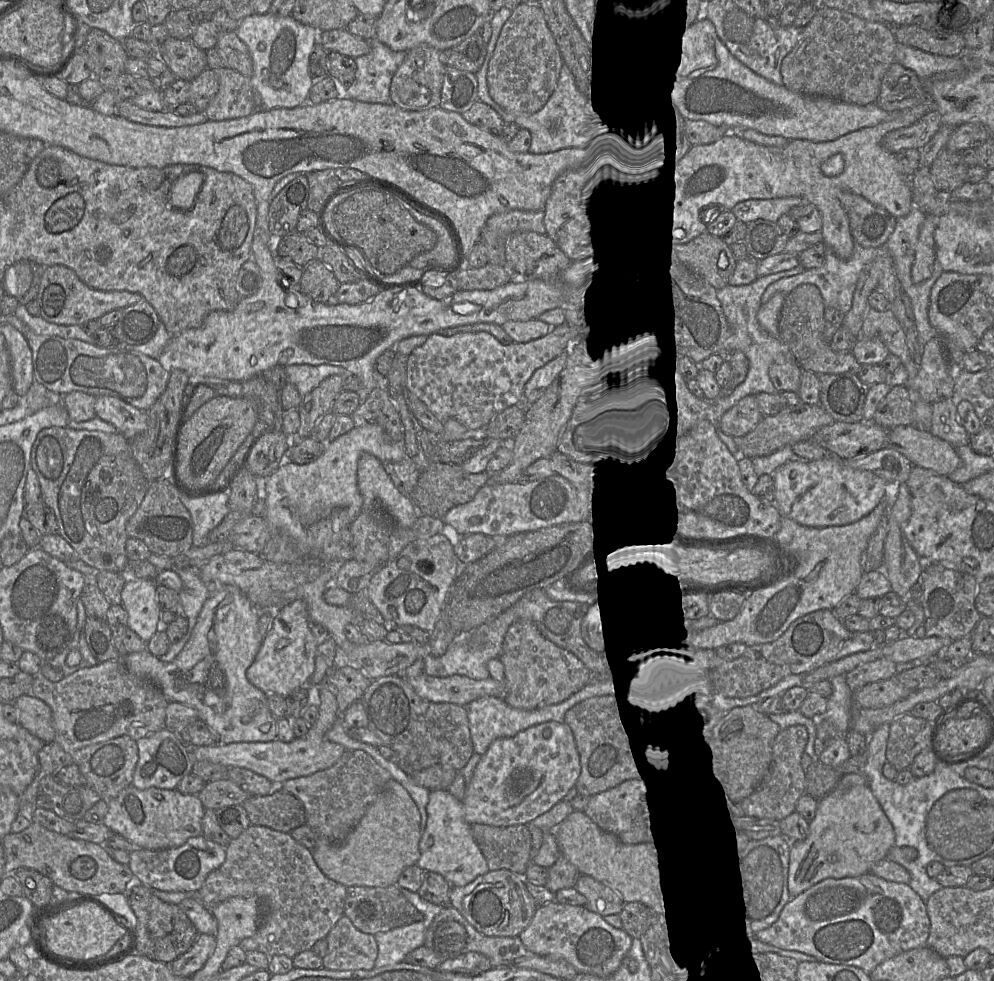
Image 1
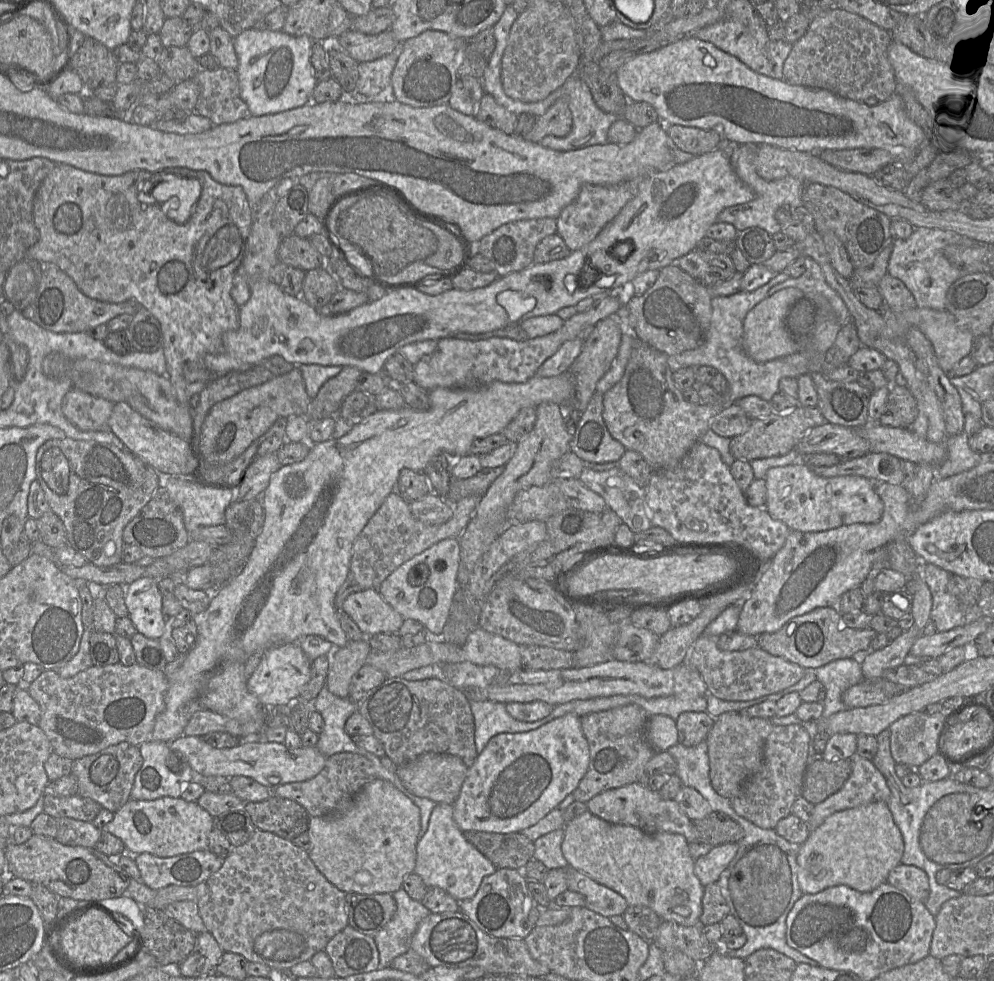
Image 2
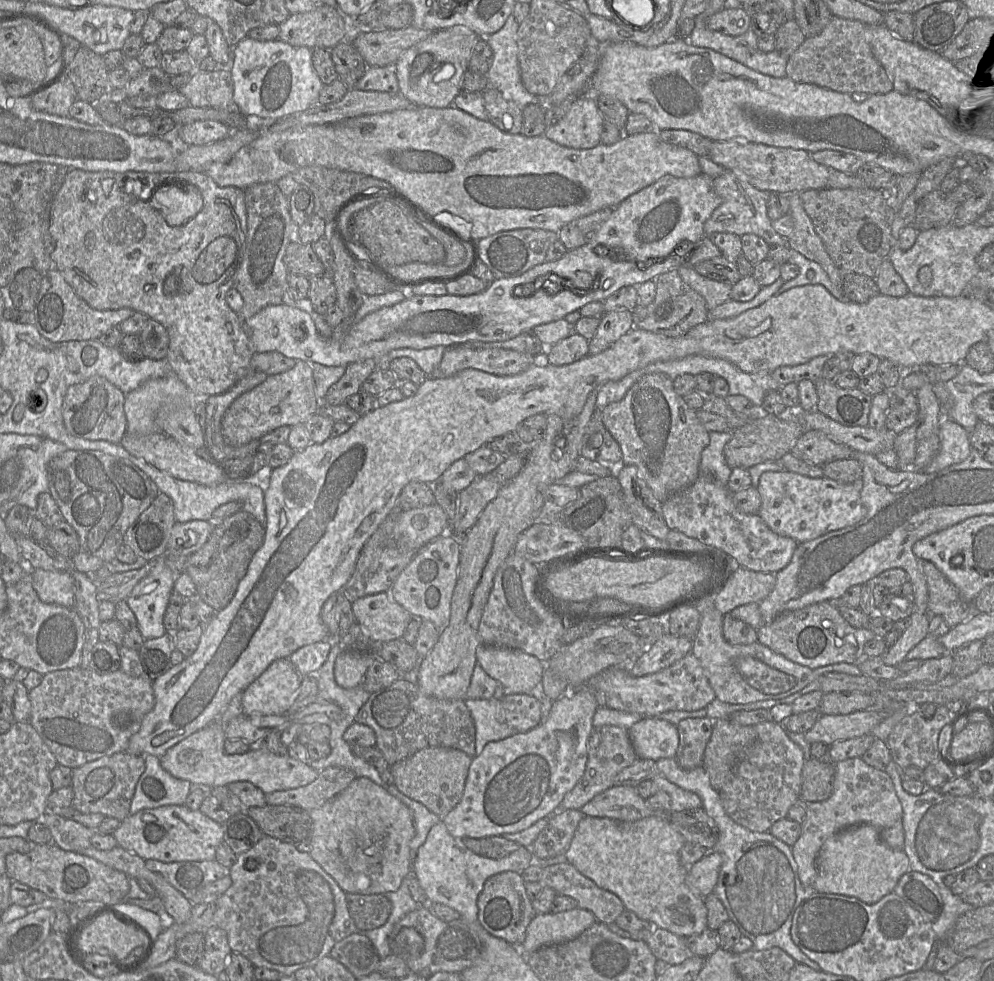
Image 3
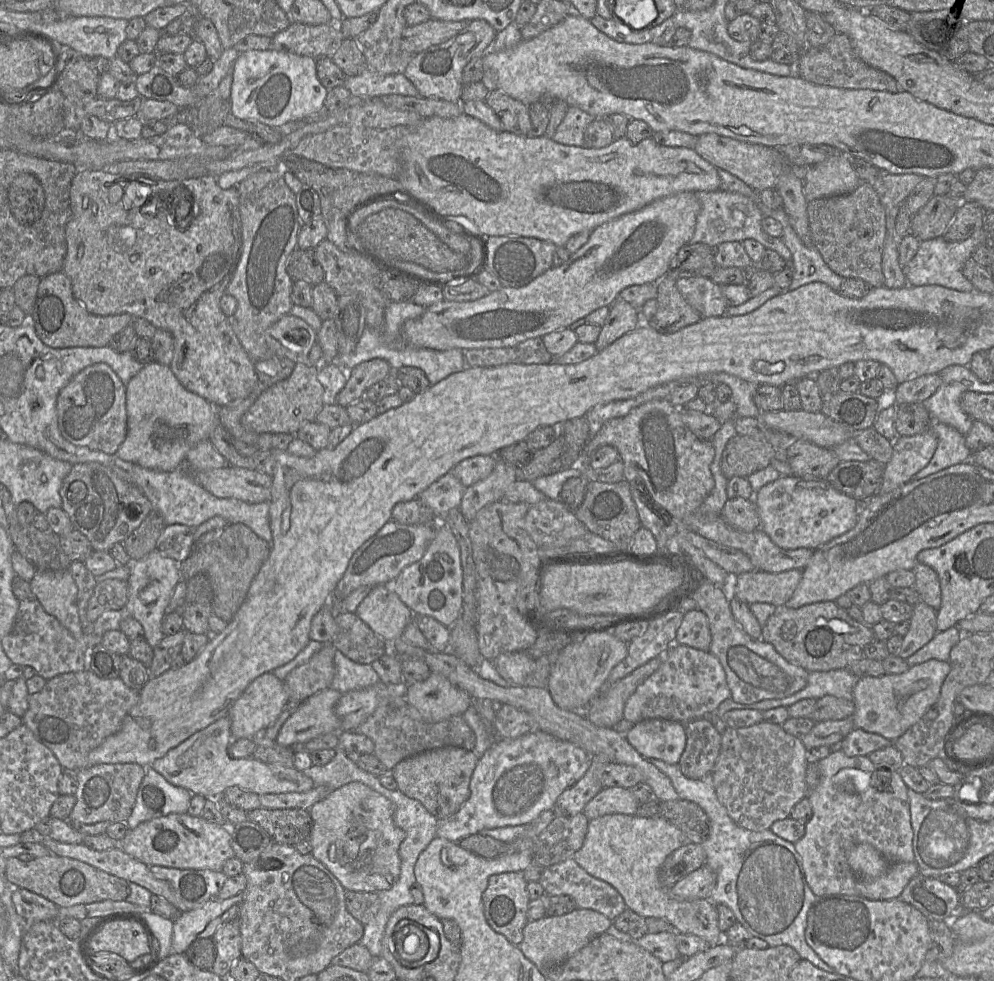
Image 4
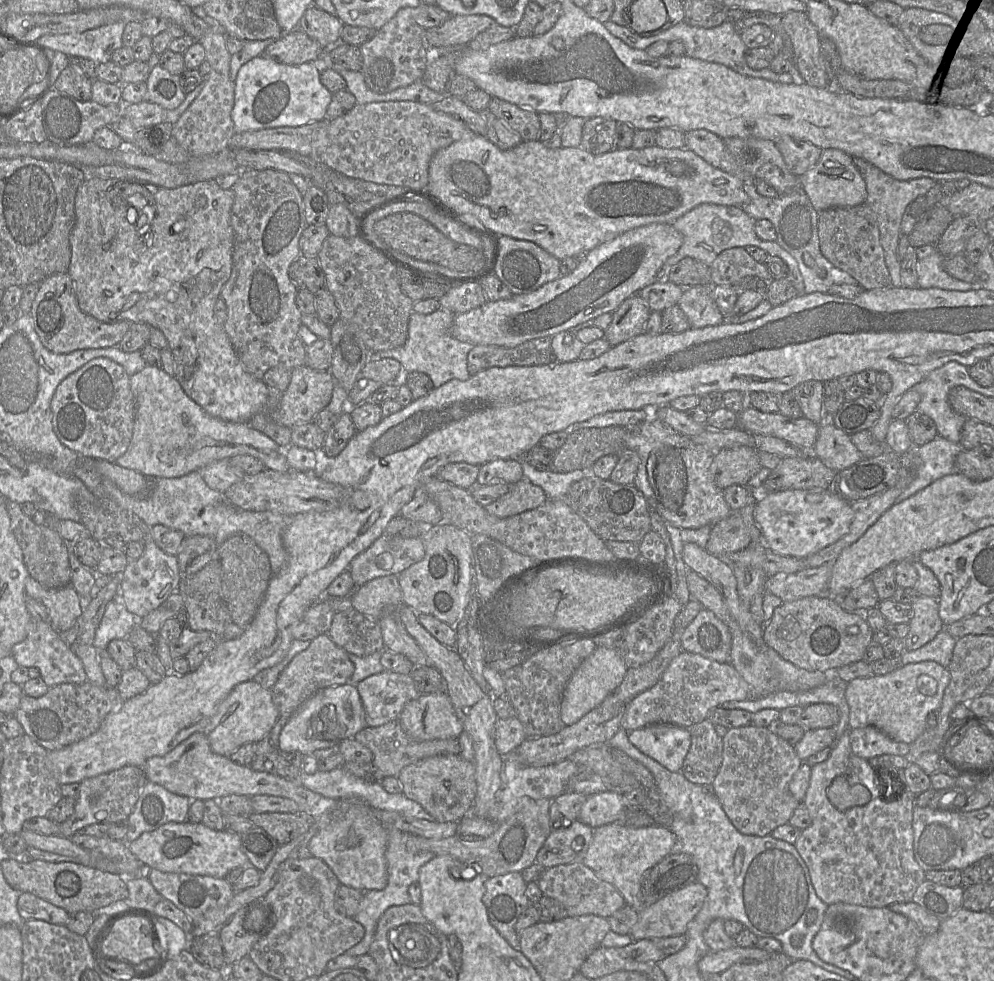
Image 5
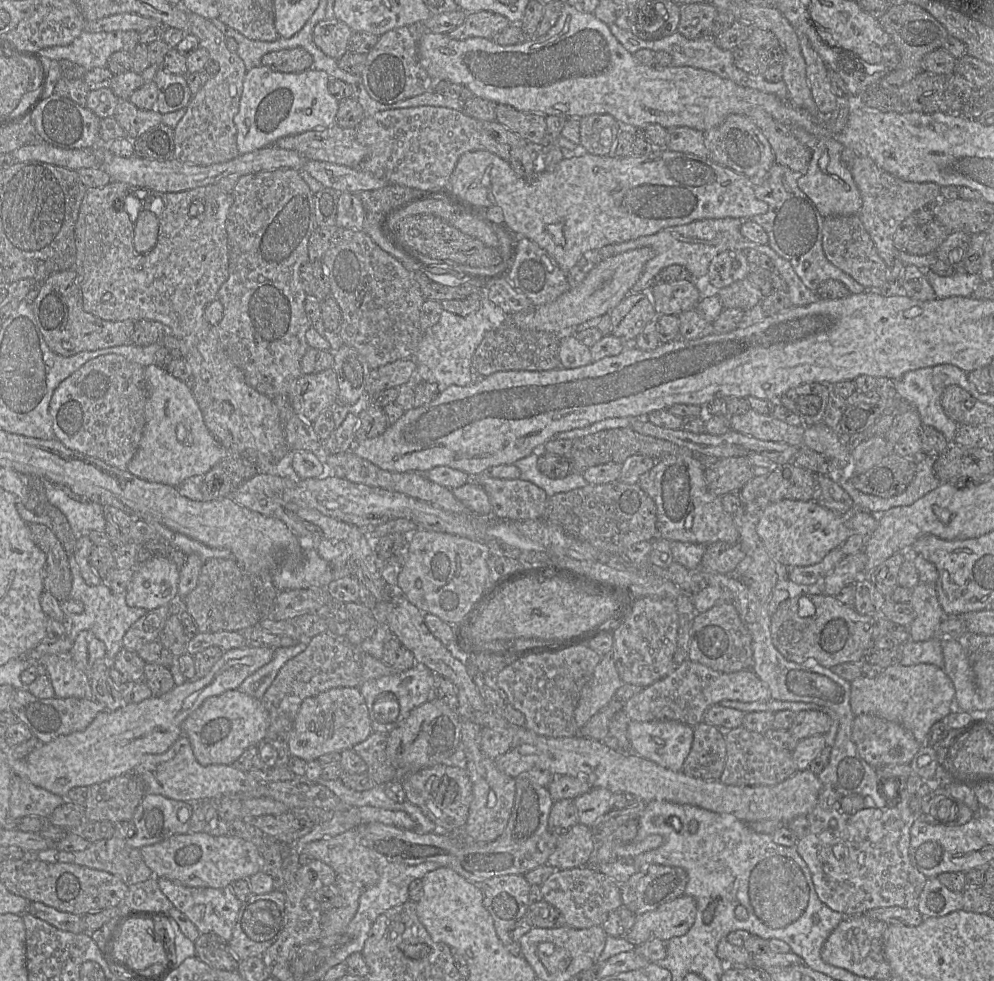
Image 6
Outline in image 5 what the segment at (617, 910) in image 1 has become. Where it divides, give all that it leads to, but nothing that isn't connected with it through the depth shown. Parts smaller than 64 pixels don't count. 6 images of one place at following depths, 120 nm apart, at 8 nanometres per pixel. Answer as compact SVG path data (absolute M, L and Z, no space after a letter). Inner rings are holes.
M582 863L548 868L537 883L544 896L553 898L564 906L567 917L596 915L607 919L626 904L624 897L615 886L598 878Z

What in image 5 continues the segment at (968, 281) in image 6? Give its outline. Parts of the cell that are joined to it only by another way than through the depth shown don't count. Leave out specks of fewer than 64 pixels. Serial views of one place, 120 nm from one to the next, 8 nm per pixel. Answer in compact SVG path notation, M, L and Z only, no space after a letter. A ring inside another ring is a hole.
M939 251L918 260L918 287L953 291L971 291L978 287L976 283L964 282L948 274L944 269L945 260Z

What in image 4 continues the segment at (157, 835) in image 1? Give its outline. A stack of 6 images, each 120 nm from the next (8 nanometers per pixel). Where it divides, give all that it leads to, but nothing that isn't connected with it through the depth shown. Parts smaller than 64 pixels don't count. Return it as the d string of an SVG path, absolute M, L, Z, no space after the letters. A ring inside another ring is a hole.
M171 813L140 823L128 830L118 846L128 855L147 866L164 866L178 869L209 869L221 871L226 860L235 857L231 848L228 826L219 826L201 816Z

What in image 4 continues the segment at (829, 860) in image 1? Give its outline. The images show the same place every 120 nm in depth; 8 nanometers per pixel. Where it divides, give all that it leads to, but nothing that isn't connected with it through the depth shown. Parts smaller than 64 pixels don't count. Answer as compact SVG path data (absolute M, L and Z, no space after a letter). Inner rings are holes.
M867 843L851 849L848 863L858 875L858 894L869 900L899 898L905 886L919 873L915 861L890 864Z

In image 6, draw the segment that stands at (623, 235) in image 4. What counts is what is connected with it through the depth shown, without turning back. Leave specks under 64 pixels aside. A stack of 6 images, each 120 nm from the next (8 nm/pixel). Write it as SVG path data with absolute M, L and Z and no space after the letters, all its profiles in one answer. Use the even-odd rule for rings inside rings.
M642 247L600 260L588 271L579 286L570 288L550 303L534 306L531 310L514 315L506 315L506 318L522 329L555 334L567 333L581 323L610 313L630 293L646 263L654 256L653 249Z

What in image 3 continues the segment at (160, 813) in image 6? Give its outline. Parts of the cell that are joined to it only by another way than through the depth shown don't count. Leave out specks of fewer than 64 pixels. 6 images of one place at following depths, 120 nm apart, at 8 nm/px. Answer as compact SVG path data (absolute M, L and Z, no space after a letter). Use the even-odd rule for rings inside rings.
M151 754L142 756L146 768L136 784L130 805L130 815L143 809L166 805L185 805L193 785L164 770L160 764L160 757Z

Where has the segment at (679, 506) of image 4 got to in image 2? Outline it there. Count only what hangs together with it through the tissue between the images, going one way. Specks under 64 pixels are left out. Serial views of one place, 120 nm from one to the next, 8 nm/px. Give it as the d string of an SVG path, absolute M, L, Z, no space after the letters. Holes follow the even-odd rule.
M635 337L623 377L603 394L602 416L611 436L626 450L640 453L653 471L675 467L723 409L723 405L687 402L672 373L666 354Z

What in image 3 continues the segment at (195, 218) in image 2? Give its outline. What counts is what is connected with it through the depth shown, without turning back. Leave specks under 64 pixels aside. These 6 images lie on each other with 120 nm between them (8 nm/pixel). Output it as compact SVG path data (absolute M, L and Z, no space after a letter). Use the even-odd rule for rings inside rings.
M76 168L69 169L65 180L55 194L51 204L49 232L55 248L51 254L53 267L64 277L73 291L91 308L96 310L115 310L130 308L141 312L161 323L168 332L169 347L166 359L178 378L187 386L192 396L216 395L230 389L238 380L250 372L250 361L254 354L249 333L244 327L240 315L234 312L226 302L226 293L233 287L235 274L240 264L247 235L247 212L245 204L245 189L234 186L220 187L204 172L182 171L174 173L175 179L190 184L199 190L202 196L202 207L199 212L179 226L170 226L163 218L160 210L151 203L143 187L147 184L136 183L136 178L130 178L131 173L112 171L84 171Z

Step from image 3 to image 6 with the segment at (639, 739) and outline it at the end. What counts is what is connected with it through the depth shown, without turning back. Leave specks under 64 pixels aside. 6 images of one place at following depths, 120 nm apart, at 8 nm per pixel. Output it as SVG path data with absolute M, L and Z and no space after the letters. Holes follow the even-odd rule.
M668 720L631 721L627 737L637 755L679 772L691 749L693 726Z

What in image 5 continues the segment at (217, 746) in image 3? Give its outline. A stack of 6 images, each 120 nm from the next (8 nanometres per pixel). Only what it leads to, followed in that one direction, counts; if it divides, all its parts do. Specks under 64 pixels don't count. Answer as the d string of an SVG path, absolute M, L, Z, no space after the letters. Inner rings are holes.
M204 732L192 734L165 756L151 757L144 764L143 770L148 781L191 800L219 800L233 794L248 797L255 795L279 796L295 801L300 811L316 814L327 803L319 794L307 789L296 780L289 780L268 772L259 772L250 766L235 764L227 756L214 753Z

